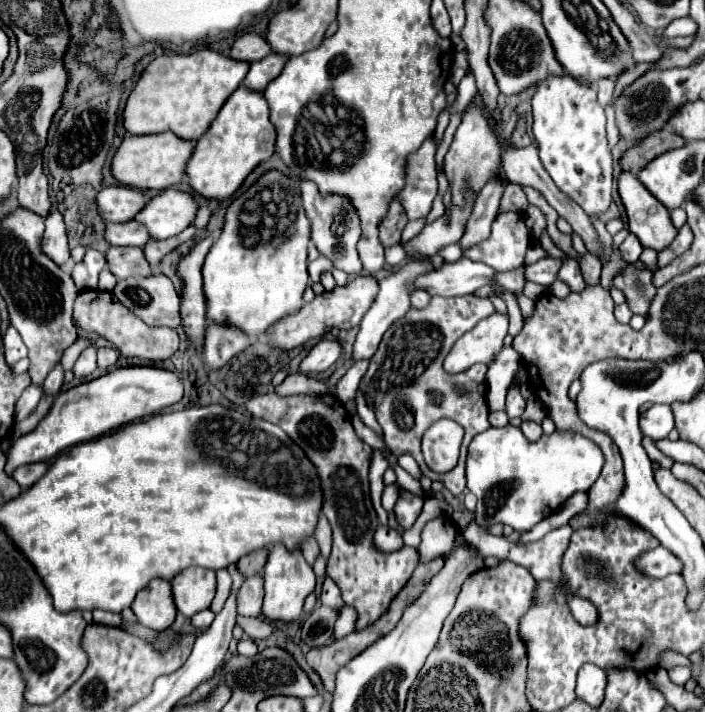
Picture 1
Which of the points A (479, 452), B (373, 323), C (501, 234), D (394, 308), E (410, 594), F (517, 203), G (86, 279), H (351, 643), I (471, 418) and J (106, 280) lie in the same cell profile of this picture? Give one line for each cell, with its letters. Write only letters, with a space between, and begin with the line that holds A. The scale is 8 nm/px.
A
B D
C
E H
F
G
I
J

